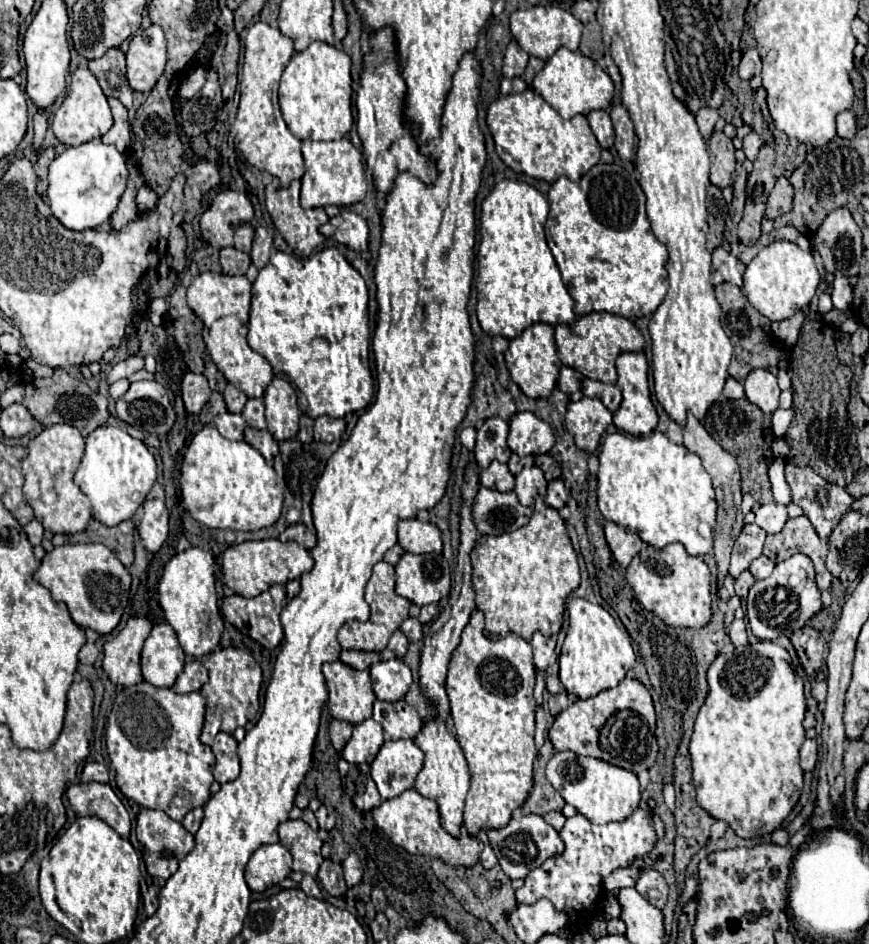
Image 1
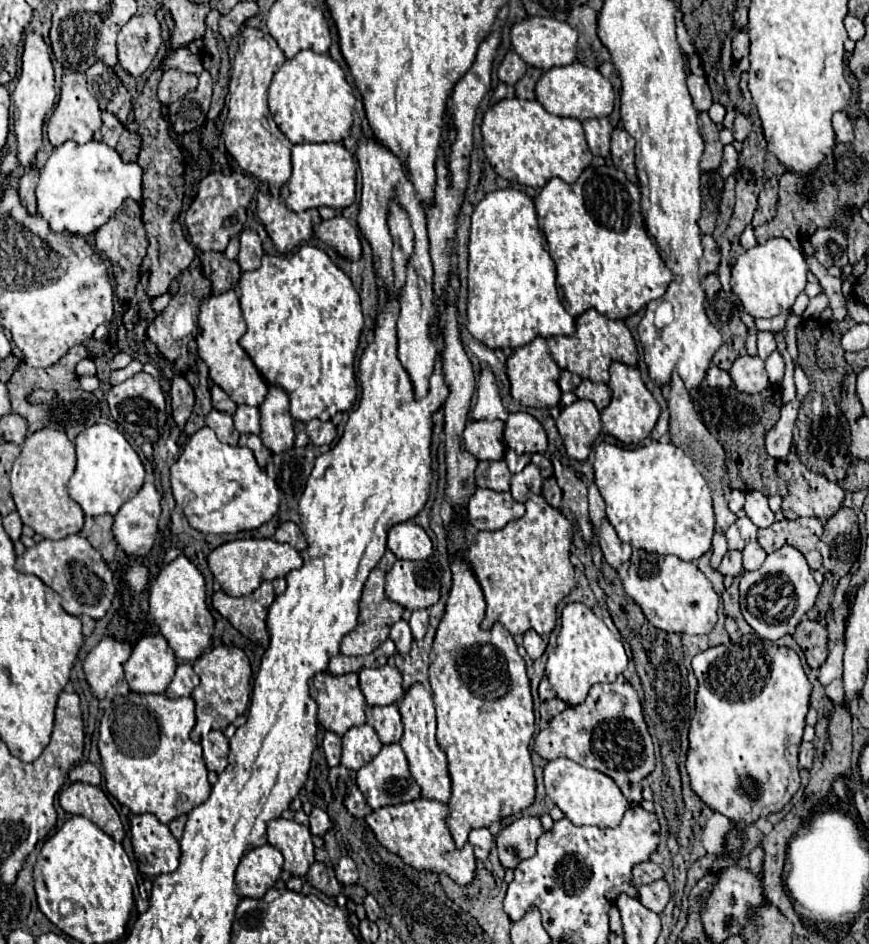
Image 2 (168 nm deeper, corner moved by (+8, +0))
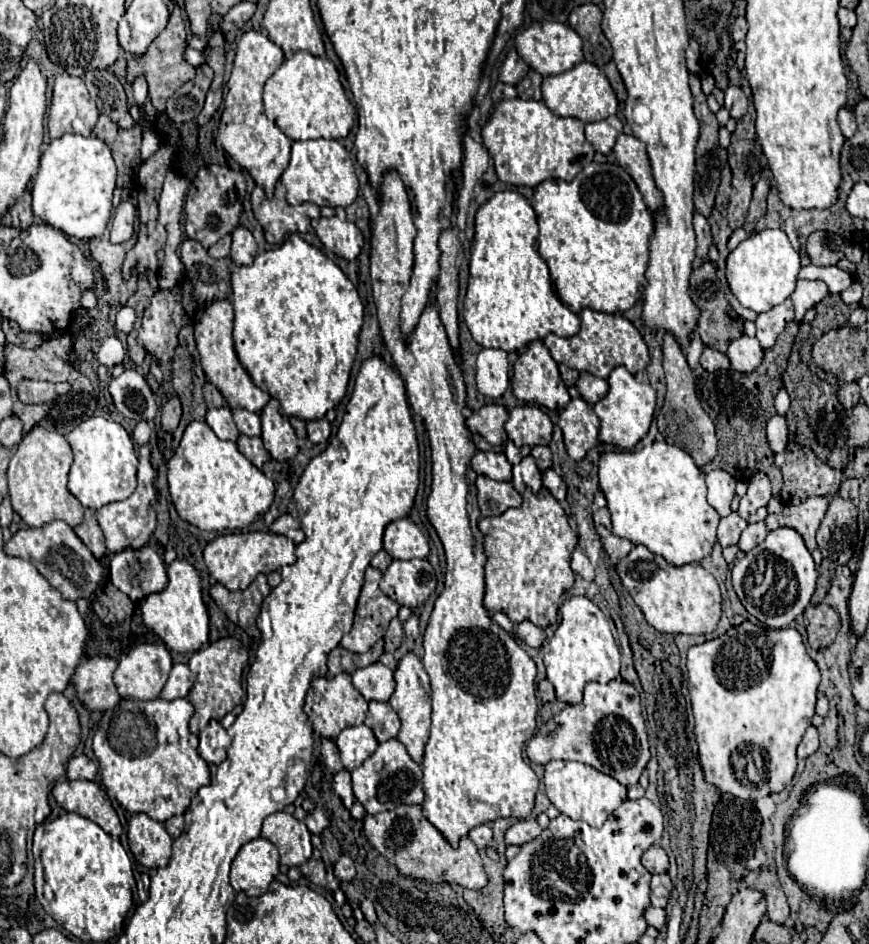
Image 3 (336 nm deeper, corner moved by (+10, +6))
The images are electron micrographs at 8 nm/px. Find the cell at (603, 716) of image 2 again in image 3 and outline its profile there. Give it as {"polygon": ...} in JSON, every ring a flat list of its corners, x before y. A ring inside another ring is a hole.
{"polygon":[[620,676,608,684,588,682,584,700,566,706,558,716,550,718,528,742,526,756,542,766,550,760,576,760,616,778,622,786,638,784,640,772,650,760,650,750,636,688]]}

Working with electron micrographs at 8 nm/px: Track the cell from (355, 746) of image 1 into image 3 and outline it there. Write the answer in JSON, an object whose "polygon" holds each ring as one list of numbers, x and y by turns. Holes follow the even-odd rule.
{"polygon":[[360,724,360,726,350,726,350,728,342,730,340,736,336,738,336,746,340,750,344,768,352,772,368,756,374,754,374,750,378,748,378,740,366,724]]}

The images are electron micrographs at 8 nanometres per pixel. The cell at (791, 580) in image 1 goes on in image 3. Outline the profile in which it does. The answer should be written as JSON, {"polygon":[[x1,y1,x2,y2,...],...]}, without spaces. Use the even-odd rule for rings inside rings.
{"polygon":[[794,528,770,530,766,540,746,552,732,568,732,586,748,610,768,628,786,628,792,620,800,618,816,588,816,564,802,536]]}

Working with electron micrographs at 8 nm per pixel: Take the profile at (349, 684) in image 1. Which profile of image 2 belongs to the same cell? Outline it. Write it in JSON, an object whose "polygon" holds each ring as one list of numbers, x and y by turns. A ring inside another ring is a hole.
{"polygon":[[318,672,312,678,310,684,310,694,318,704,318,722,336,734,344,734,352,726,360,726,366,722,364,710,366,710,366,698,360,690,358,676,356,674,344,674,344,676,332,676,328,672]]}

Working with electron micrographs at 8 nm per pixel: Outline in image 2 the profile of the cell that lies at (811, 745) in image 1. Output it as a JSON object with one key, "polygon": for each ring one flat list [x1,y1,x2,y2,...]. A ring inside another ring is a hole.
{"polygon":[[802,742,800,744,800,768,810,768,812,766,812,756,814,756,812,742]]}

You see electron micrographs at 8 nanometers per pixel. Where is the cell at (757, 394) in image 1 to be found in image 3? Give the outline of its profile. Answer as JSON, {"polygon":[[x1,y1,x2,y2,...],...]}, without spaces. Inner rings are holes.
{"polygon":[[742,334,740,338,732,340,728,346,726,356,732,362,732,368,738,372,752,372,762,362,762,346,756,338]]}

